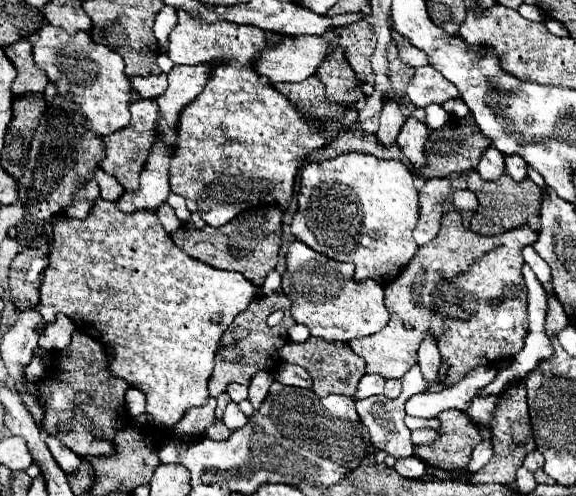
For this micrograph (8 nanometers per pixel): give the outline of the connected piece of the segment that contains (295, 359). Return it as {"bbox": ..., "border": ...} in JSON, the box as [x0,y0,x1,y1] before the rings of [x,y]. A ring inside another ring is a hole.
{"bbox":[279,337,365,397],"border":[[[309,337],[303,343],[289,341],[279,351],[279,355],[281,355],[283,361],[301,365],[301,367],[305,367],[311,373],[311,377],[313,377],[313,391],[319,397],[327,397],[331,393],[353,395],[355,389],[357,389],[359,379],[365,375],[365,363],[363,363],[363,359],[359,355],[355,355],[347,343],[327,343],[323,339]]]}

